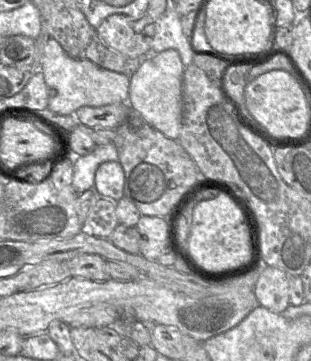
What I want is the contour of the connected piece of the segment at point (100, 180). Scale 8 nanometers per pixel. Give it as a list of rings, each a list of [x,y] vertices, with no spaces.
[[[119,161],[103,162],[96,170],[94,188],[101,197],[119,201],[124,197],[124,169]]]

